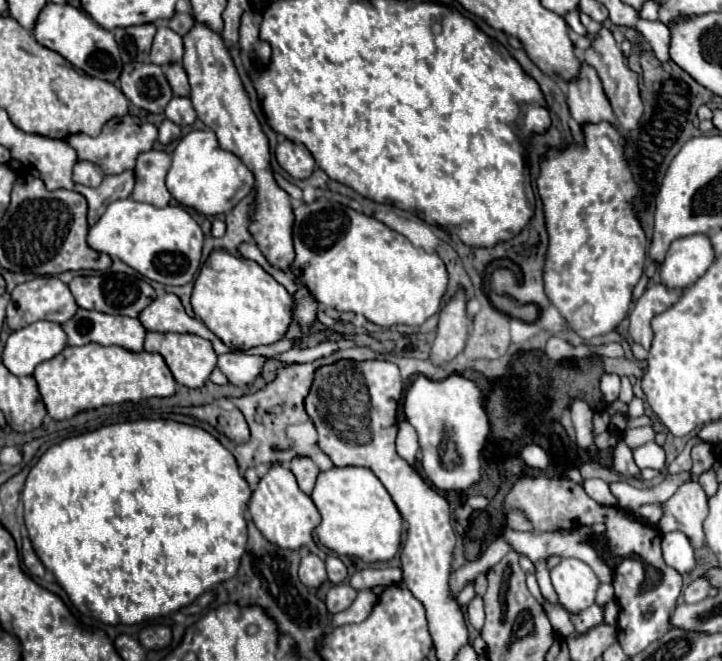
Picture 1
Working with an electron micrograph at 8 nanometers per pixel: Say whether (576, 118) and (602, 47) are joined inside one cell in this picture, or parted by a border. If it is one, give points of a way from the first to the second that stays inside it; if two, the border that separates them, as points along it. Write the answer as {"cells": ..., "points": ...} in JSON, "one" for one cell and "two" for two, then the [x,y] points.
{"cells":"two","points":[[585,62],[597,71],[603,90],[605,91],[608,101],[611,103],[611,108],[614,110],[615,116],[617,117],[619,129]]}

